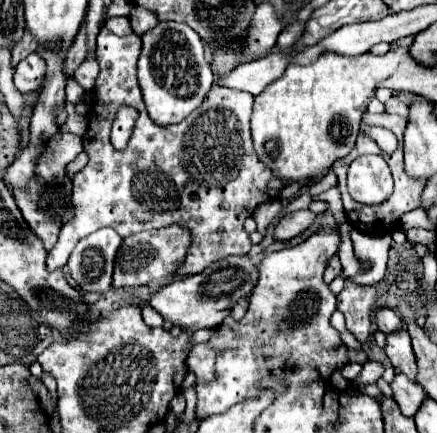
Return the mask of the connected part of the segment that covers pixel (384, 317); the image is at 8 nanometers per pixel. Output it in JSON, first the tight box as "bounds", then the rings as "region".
{"bounds":[376,308,402,334],"region":[[[380,308],[376,310],[376,324],[378,324],[378,330],[382,330],[384,334],[392,334],[402,324],[402,320],[396,316],[394,310]]]}

